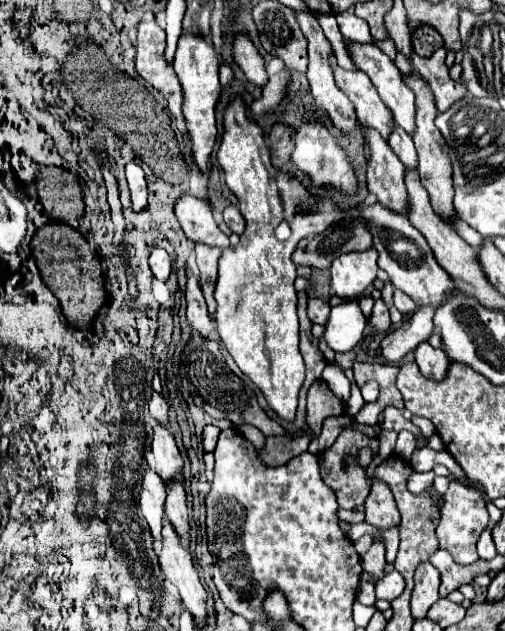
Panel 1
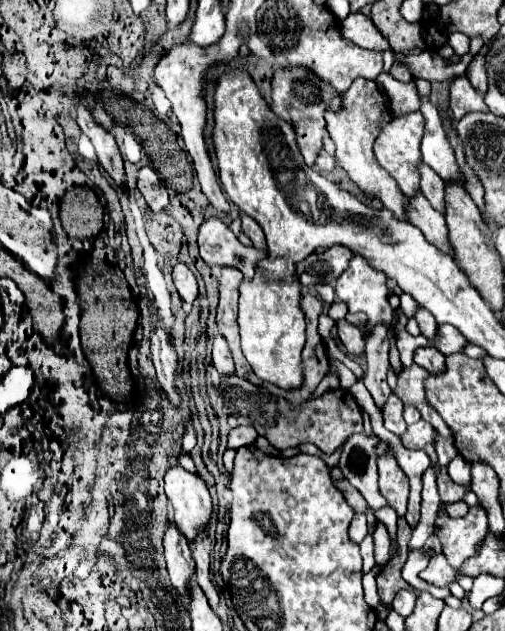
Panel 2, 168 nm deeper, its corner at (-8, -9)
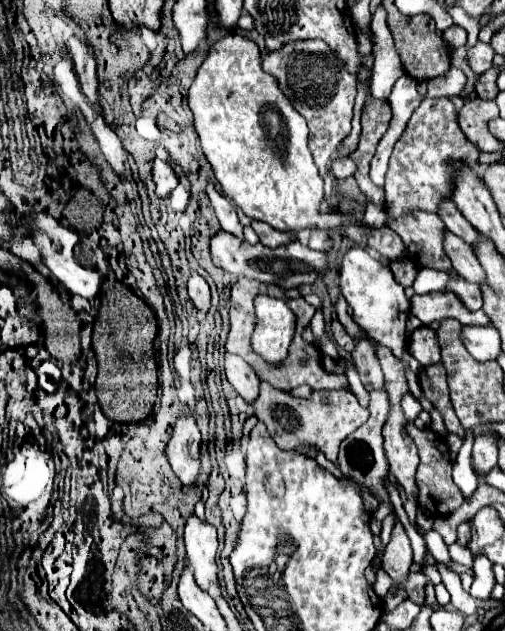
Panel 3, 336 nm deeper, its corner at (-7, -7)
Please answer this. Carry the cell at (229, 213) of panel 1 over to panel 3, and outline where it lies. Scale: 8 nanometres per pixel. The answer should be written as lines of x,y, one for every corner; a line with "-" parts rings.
254,220
252,222
252,228
258,234
260,242
264,246
270,246
270,248
278,248
280,244
286,244
286,242
292,242
294,240
294,236
284,236
284,232
278,232
278,230
274,230
272,226
268,226
264,222
256,222

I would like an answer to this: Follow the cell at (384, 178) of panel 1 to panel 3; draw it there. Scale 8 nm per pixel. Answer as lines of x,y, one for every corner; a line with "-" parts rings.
444,232
444,252
452,262
452,268
468,282
480,284
484,280
484,272
480,270
480,264
472,248
464,240
460,240
460,236
452,232

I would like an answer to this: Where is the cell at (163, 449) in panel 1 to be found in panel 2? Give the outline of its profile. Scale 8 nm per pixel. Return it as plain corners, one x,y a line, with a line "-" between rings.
175,466
165,474
165,494
173,508
175,526
187,542
193,544
199,536
205,536
215,506
203,478

